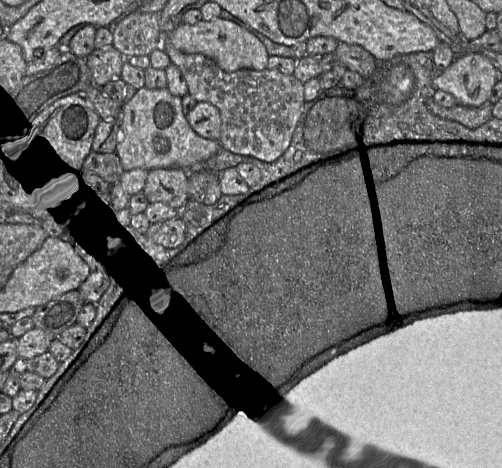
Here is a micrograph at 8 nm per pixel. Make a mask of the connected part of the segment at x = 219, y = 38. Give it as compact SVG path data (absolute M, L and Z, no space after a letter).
M222 18L201 20L196 24L181 23L168 34L168 40L183 53L198 53L210 58L226 72L242 69L261 71L267 68L269 55L264 44L247 29Z

